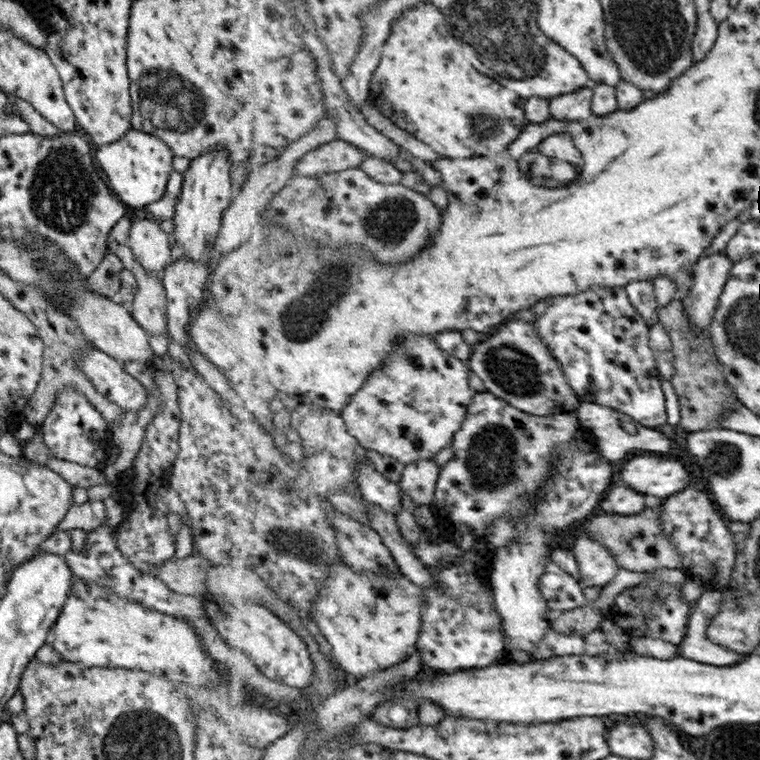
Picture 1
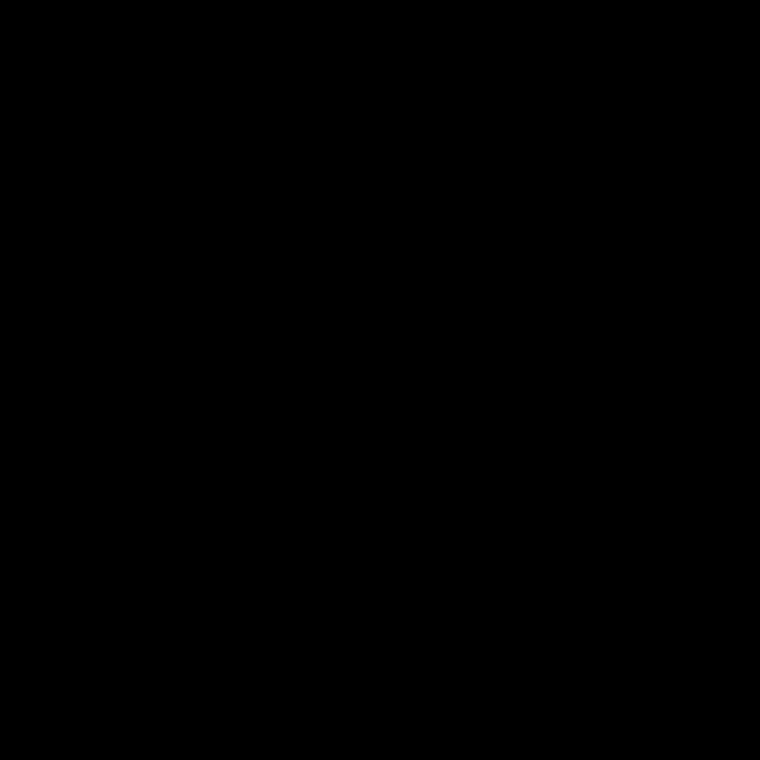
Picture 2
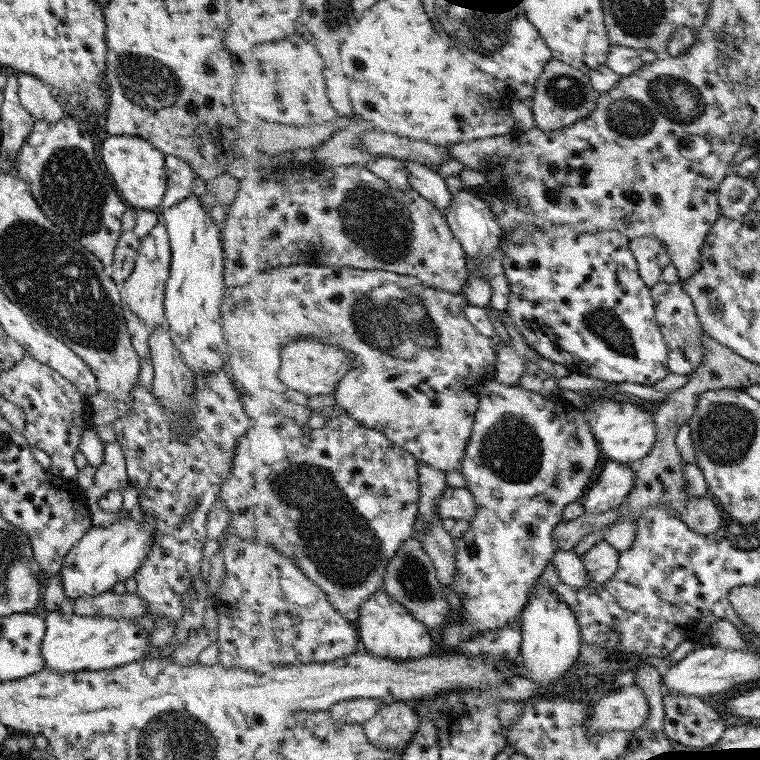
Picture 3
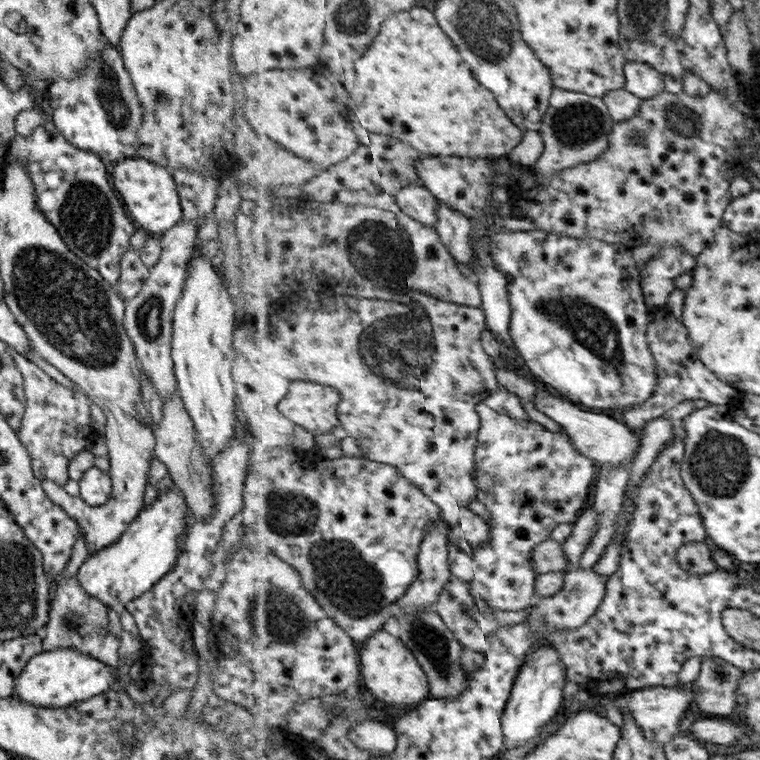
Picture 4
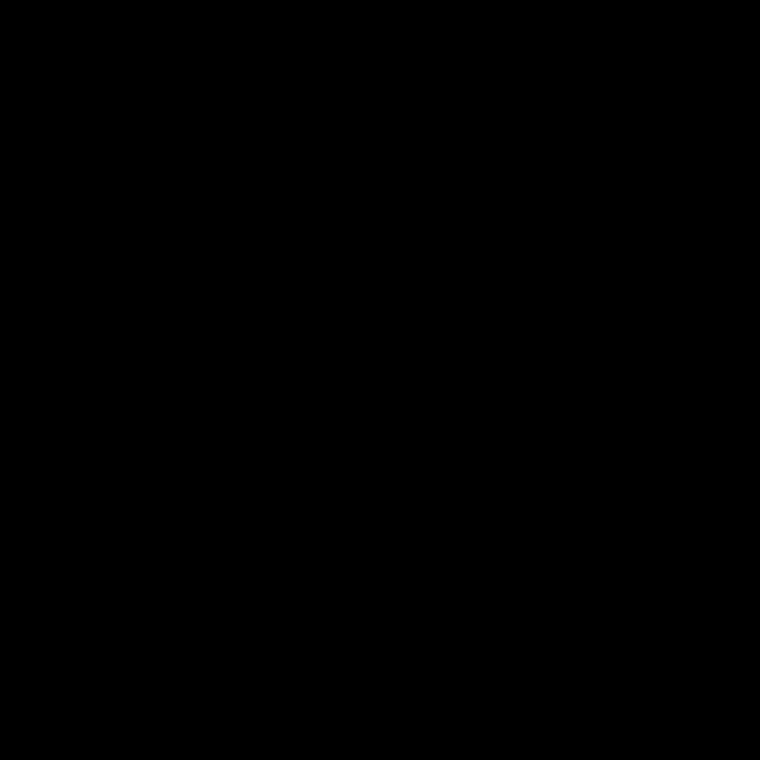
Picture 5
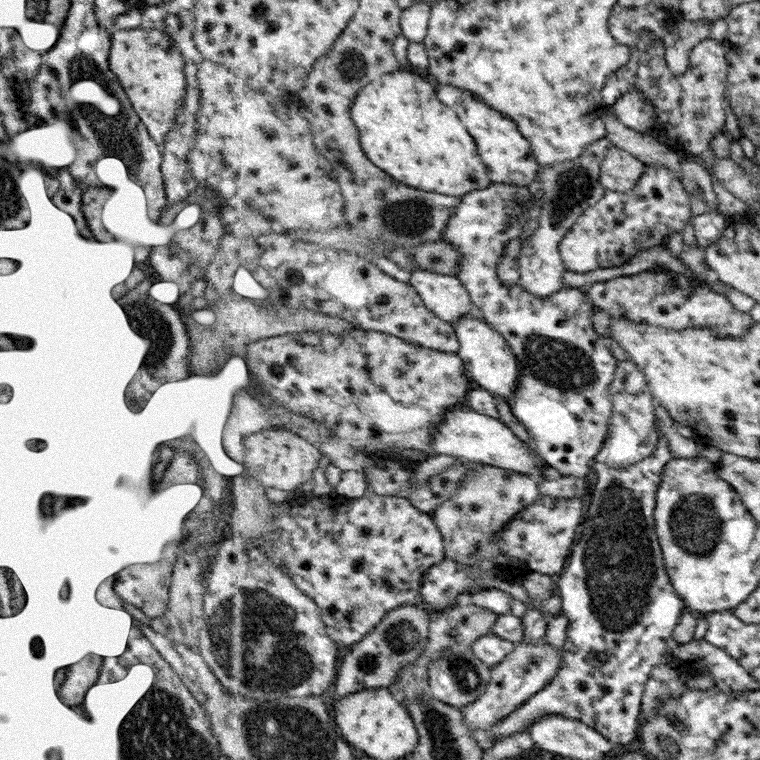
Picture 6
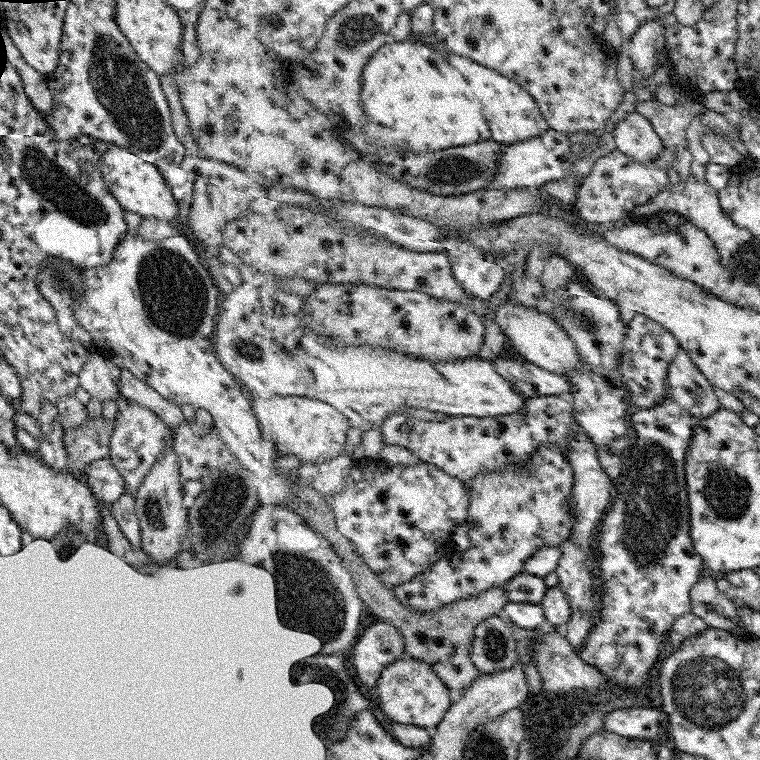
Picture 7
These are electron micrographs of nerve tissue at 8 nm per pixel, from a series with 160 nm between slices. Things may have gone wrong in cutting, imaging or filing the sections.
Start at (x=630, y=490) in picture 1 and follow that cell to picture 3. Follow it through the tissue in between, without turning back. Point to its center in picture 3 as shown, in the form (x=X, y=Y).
(x=617, y=480)

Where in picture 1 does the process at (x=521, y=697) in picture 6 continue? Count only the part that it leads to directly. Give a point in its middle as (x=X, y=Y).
(x=600, y=568)

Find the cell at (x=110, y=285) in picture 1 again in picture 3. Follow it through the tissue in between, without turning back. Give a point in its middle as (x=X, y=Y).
(x=123, y=257)

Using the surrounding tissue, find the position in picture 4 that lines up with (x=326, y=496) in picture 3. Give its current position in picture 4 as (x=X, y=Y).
(x=327, y=526)

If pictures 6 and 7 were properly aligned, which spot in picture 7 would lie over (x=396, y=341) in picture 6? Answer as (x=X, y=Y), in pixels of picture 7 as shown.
(x=424, y=302)

